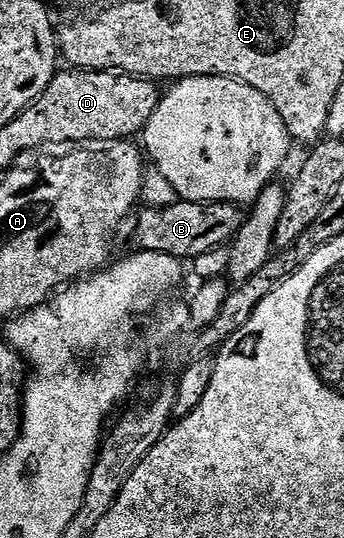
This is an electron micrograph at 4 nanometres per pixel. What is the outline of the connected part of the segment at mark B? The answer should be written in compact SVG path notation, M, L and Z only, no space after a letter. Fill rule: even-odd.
M179 200L168 207L145 207L140 211L134 232L135 247L141 251L170 254L181 262L209 255L227 245L245 218L239 205L224 201Z

